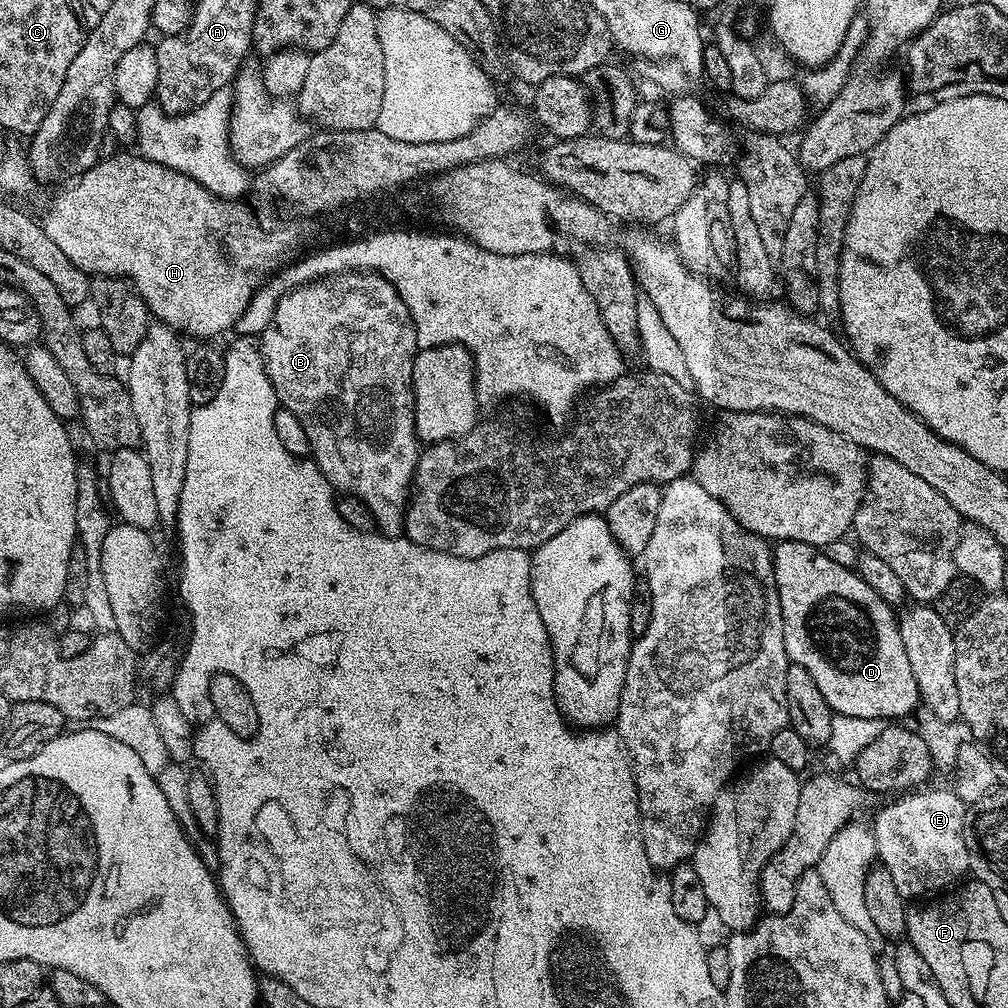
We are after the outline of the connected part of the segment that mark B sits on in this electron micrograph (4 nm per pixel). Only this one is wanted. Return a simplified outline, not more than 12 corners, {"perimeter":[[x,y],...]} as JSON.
{"perimeter":[[301,283],[258,339],[337,493],[404,526],[422,451],[410,310]]}

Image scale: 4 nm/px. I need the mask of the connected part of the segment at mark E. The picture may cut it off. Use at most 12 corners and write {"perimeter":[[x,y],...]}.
{"perimeter":[[912,790],[870,824],[898,894],[943,893],[970,872],[966,805]]}

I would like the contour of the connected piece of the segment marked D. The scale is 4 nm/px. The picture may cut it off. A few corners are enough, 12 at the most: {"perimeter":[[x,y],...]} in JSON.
{"perimeter":[[797,540],[772,548],[789,661],[833,713],[921,703],[893,605]]}

